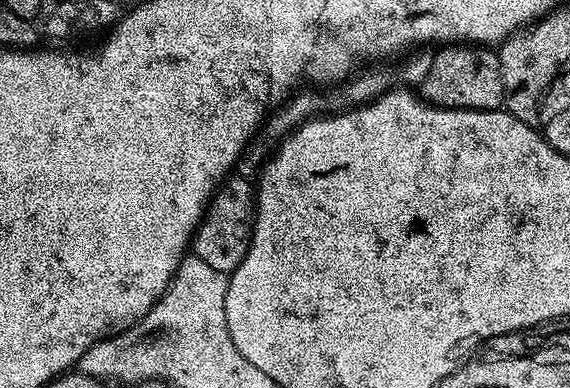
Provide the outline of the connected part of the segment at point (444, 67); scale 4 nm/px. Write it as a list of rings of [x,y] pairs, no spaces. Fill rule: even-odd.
[[[448,44],[431,56],[429,74],[417,92],[435,108],[460,108],[494,112],[504,107],[501,62],[498,51],[474,44]]]

